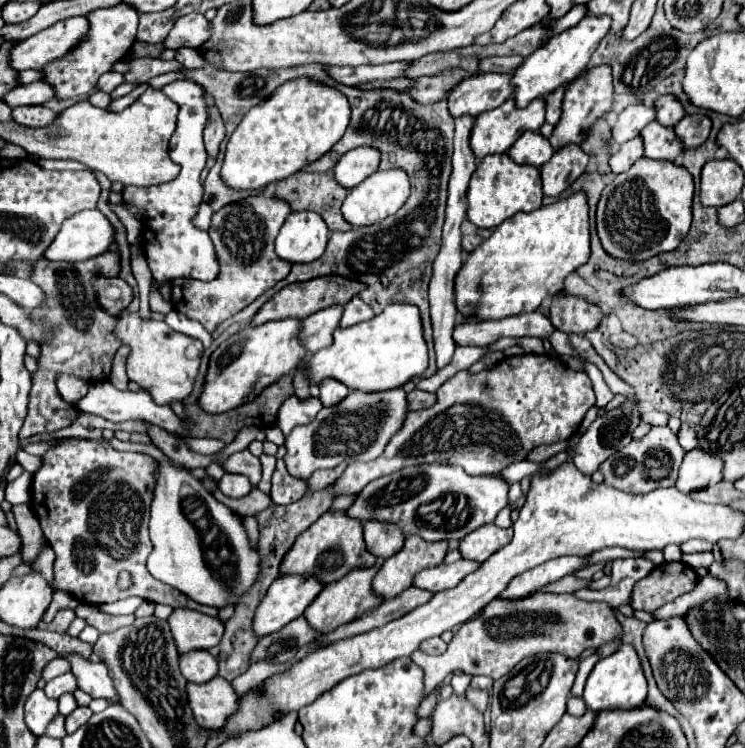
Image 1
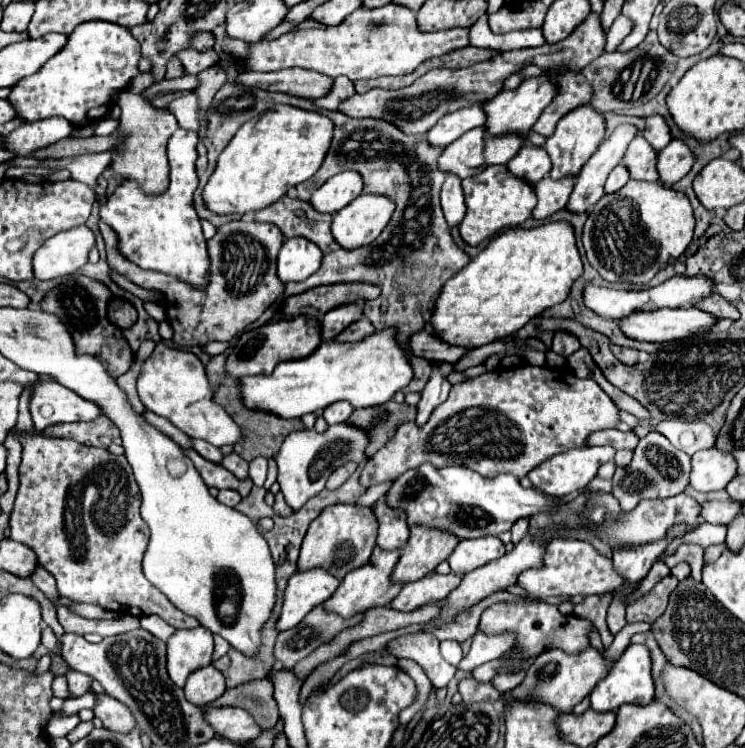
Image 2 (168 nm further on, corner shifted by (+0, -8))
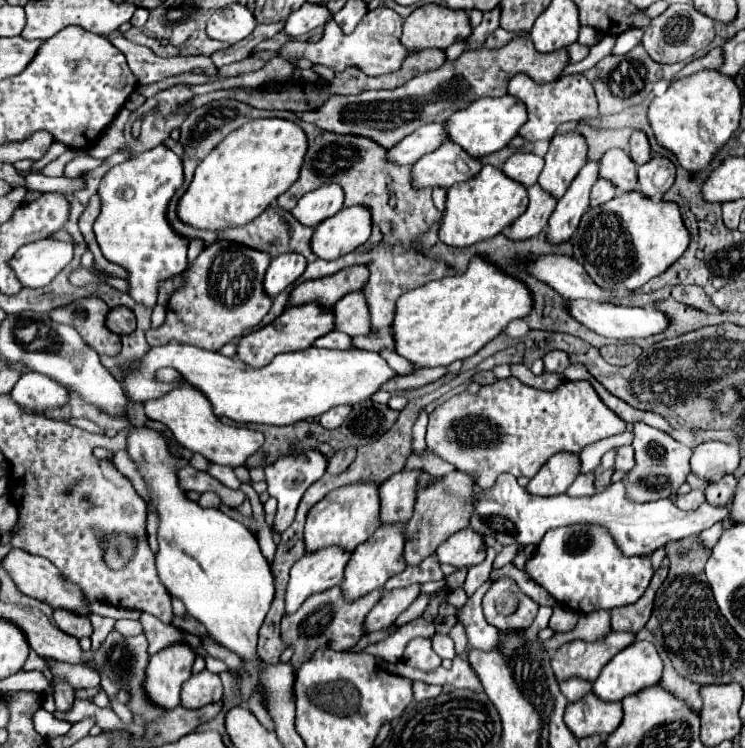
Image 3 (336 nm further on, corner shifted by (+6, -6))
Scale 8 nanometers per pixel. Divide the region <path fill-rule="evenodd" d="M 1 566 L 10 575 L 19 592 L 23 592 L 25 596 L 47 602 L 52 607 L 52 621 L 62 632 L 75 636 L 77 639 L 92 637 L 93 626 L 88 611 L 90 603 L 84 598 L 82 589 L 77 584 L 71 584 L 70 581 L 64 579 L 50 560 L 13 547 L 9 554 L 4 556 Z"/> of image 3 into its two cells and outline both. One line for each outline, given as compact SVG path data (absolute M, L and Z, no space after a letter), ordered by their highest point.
M13 547L9 554L4 556L1 566L10 575L19 592L23 592L25 596L47 602L52 609L63 608L78 615L89 615L90 603L84 598L82 589L77 584L71 584L70 581L64 579L58 568L47 558Z
M53 608L52 621L67 635L77 639L92 637L93 626L89 615L78 615L67 609Z

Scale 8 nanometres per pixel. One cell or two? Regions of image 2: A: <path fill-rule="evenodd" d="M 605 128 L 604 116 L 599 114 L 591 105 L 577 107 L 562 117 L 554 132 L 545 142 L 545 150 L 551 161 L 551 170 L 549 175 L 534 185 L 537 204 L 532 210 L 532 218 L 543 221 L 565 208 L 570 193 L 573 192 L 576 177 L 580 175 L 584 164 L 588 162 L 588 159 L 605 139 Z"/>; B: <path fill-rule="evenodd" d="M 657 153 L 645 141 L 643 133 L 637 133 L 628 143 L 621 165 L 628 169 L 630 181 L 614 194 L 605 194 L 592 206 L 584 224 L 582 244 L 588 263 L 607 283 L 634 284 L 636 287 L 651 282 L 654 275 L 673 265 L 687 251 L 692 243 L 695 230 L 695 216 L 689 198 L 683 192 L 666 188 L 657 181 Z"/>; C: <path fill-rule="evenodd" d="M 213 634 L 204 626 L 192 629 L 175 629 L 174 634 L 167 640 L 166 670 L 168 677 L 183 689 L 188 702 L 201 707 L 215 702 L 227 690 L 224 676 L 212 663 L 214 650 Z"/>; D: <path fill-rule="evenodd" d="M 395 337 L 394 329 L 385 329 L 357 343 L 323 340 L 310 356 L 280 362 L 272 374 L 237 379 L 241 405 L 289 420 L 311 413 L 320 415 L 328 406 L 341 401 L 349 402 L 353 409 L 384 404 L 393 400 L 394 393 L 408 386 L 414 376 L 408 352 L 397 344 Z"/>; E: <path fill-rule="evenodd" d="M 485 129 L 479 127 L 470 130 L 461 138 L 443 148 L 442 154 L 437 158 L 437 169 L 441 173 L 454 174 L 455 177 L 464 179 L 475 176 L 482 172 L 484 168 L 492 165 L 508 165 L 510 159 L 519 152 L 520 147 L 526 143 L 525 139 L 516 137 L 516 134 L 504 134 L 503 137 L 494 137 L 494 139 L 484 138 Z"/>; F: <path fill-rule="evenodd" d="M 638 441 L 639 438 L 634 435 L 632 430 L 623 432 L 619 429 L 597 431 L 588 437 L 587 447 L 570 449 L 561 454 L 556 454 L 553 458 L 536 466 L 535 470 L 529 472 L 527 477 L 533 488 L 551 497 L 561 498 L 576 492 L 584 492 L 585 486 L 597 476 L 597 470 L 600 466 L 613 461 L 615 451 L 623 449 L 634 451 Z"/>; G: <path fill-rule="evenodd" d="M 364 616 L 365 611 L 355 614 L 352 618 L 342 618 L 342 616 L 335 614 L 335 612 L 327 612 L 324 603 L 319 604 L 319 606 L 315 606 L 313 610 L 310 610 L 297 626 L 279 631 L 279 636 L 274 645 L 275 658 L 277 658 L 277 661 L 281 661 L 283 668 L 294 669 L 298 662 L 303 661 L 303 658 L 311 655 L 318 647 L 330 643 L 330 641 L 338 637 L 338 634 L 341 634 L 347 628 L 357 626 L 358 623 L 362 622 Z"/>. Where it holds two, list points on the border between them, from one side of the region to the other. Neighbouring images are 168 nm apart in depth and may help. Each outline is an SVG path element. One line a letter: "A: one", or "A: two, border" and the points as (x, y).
A: two, border (549, 174), (553, 179), (564, 176), (575, 177)
B: two, border (630, 179), (644, 180), (657, 181)
C: two, border (211, 663), (196, 669), (186, 679), (183, 688)
D: one
E: one
F: two, border (587, 445), (609, 445), (615, 450)
G: one

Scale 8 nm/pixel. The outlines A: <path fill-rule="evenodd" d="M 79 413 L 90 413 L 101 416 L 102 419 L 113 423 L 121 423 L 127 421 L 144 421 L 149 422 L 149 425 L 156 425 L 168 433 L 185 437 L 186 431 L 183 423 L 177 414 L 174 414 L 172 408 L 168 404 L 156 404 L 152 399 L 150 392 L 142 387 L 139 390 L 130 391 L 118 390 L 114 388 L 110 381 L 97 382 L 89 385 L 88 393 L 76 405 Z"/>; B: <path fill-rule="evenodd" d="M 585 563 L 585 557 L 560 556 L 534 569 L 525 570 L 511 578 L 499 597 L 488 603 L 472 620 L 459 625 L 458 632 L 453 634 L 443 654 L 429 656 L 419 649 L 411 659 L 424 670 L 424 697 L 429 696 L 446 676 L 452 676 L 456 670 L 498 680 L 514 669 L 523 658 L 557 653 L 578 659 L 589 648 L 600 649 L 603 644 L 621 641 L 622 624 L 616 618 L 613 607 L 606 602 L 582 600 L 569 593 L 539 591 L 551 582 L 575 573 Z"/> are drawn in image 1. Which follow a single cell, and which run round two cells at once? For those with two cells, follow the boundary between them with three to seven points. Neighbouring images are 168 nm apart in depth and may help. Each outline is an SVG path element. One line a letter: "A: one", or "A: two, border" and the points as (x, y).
A: one
B: two, border (538, 591), (517, 599), (503, 599), (499, 597)

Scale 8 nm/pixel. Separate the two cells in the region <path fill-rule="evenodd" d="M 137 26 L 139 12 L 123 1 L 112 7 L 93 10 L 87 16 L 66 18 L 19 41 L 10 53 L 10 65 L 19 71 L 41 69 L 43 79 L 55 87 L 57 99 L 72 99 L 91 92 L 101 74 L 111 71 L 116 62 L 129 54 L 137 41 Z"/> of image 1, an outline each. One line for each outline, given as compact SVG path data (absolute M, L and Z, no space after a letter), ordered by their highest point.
M120 2L112 7L99 8L87 15L89 31L86 39L80 42L79 47L72 50L64 59L56 60L51 64L41 67L43 79L56 90L57 99L73 98L91 92L97 85L101 74L111 71L111 67L123 60L131 46L137 41L137 26L139 26L139 12L136 7L126 2Z
M87 16L66 18L16 44L10 53L15 70L29 70L64 59L86 39L90 25Z

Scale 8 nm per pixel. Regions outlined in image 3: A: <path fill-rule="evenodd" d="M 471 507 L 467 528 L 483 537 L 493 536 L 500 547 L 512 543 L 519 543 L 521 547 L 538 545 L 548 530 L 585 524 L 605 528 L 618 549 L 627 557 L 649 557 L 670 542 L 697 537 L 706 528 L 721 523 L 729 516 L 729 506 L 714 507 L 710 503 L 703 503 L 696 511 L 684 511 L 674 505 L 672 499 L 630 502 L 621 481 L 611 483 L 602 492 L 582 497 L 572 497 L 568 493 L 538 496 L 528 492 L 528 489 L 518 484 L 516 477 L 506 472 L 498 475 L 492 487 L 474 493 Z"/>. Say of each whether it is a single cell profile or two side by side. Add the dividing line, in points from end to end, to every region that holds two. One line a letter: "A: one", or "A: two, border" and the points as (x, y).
A: one

